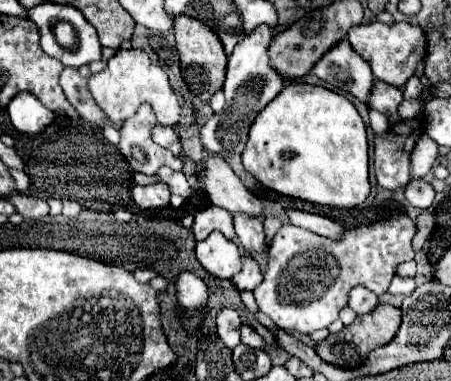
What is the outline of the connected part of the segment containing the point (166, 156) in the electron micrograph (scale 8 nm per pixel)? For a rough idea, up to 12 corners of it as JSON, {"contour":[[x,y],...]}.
{"contour":[[144,103],[124,123],[120,153],[134,171],[156,175],[182,161],[152,141],[156,125]]}

